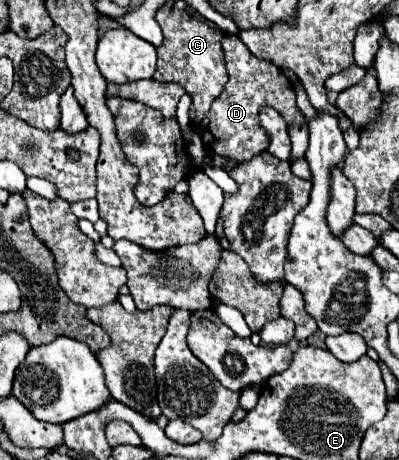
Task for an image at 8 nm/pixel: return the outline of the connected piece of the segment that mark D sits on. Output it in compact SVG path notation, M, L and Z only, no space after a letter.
M226 34L222 38L222 48L226 56L226 70L228 70L228 84L224 92L212 102L212 108L200 122L200 130L208 130L212 134L210 148L222 156L234 160L250 160L252 156L264 152L268 148L268 134L258 124L258 110L262 106L274 106L288 124L304 122L306 118L296 106L294 88L288 78L280 72L276 64L268 60L256 58L248 46L234 34Z

